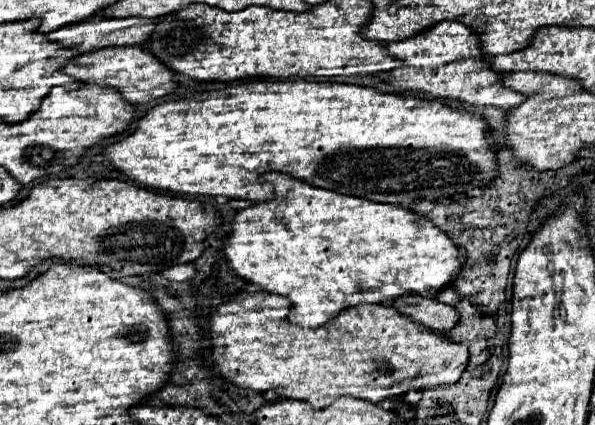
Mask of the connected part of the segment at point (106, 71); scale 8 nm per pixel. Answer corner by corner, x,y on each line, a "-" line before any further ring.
106,47
94,53
84,53
72,59
64,67
64,73
88,85
96,83
102,87
116,87
132,104
152,103
178,89
178,81
174,79
172,69
160,65
160,61
156,61
156,57
152,57
142,47

